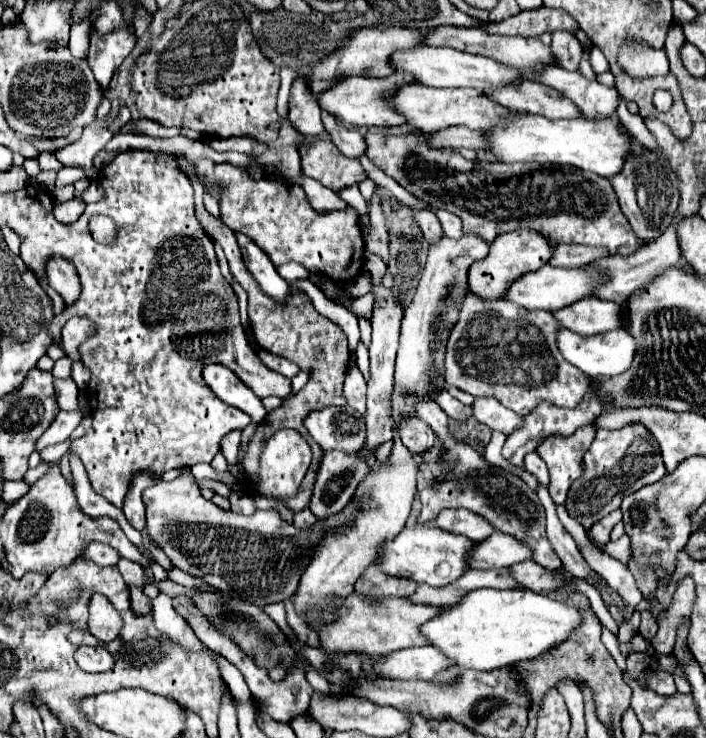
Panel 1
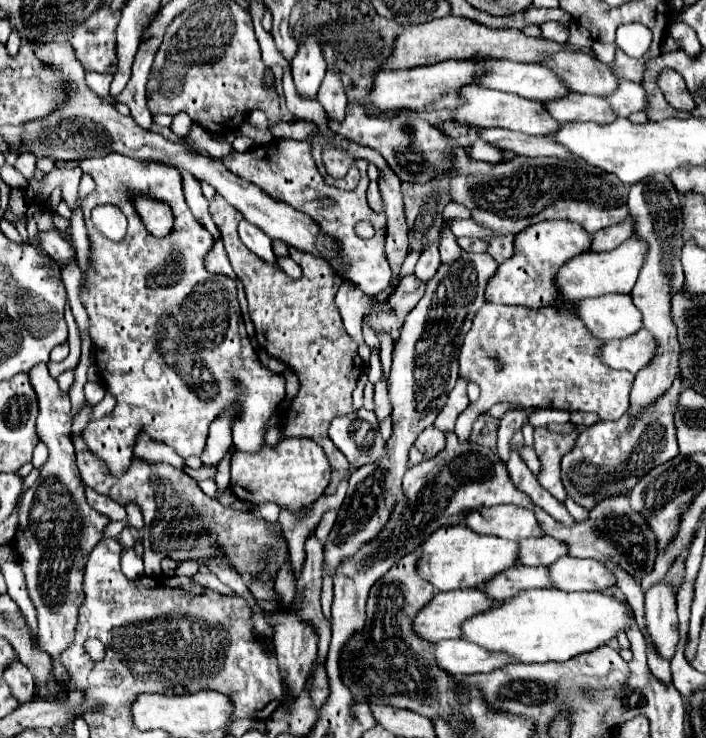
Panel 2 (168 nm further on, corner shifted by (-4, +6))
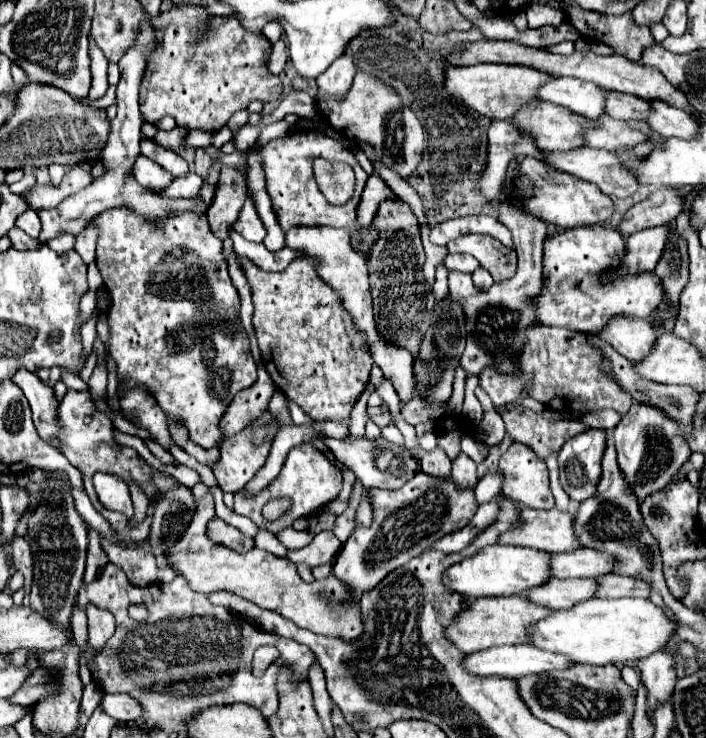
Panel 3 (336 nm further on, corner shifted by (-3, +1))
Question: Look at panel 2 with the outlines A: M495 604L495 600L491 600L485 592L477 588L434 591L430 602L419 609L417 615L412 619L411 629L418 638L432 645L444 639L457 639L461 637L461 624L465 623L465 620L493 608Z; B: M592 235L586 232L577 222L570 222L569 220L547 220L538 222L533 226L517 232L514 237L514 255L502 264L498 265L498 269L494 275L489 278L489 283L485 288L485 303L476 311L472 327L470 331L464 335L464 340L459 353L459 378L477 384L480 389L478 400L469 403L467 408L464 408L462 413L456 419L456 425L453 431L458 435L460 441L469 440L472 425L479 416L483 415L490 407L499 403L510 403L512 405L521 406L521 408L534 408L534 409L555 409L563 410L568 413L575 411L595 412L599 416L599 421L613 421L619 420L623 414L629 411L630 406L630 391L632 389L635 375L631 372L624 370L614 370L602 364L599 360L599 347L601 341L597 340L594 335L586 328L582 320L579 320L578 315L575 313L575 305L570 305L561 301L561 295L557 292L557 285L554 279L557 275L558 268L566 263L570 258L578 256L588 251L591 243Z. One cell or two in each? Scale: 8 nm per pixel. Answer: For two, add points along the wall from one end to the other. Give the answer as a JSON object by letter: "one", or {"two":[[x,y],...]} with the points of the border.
{"A":"one","B":{"two":[[485,301],[501,304],[518,304],[528,307],[558,305],[566,306],[573,310]]}}

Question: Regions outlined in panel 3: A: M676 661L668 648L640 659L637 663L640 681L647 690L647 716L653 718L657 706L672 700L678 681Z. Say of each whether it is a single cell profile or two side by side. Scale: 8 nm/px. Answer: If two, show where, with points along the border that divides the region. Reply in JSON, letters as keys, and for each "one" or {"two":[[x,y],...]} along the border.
{"A":"one"}

